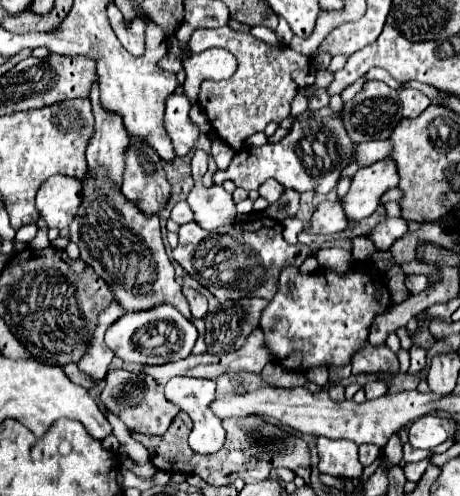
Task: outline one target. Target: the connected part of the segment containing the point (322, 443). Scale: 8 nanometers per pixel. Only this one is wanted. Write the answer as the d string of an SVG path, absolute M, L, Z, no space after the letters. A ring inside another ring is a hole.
M317 438L319 450L319 470L339 478L361 478L363 466L359 462L359 446L347 440L329 440Z

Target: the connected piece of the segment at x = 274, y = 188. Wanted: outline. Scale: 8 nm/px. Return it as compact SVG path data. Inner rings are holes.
M267 180L267 182L259 188L259 194L261 194L269 204L271 204L271 202L277 202L283 192L285 192L285 188L279 186L279 182L275 182L275 180Z

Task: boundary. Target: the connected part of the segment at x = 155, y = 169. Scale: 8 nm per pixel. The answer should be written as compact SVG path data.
M131 142L125 154L125 164L123 194L127 200L147 216L159 214L171 196L171 186L165 178L161 158L151 150L151 146Z

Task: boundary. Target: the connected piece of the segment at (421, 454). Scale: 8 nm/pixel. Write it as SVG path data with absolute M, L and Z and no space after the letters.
M409 442L403 444L403 460L405 460L405 462L417 462L417 460L421 460L421 458L425 458L425 456L429 456L427 450L417 450L417 448L413 448Z

